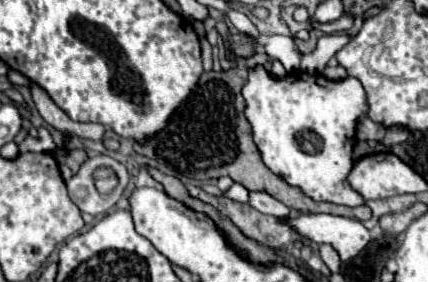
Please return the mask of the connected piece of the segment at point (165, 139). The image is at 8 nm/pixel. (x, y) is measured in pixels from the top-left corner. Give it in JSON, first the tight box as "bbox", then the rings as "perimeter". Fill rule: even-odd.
{"bbox":[134,65,370,221],"perimeter":[[[234,65],[228,71],[202,73],[196,89],[178,107],[178,111],[172,115],[168,125],[154,137],[148,137],[144,143],[134,143],[134,149],[150,159],[166,163],[176,173],[190,179],[208,181],[208,179],[218,179],[228,175],[236,183],[244,185],[248,191],[266,191],[274,199],[288,205],[290,209],[298,209],[302,213],[306,211],[332,213],[332,215],[342,215],[358,221],[370,219],[370,209],[366,205],[344,207],[334,203],[316,203],[310,197],[306,197],[298,187],[284,183],[284,179],[268,171],[252,141],[250,125],[244,117],[244,99],[240,93],[244,79],[246,79],[246,71],[240,69],[240,65]]]}

